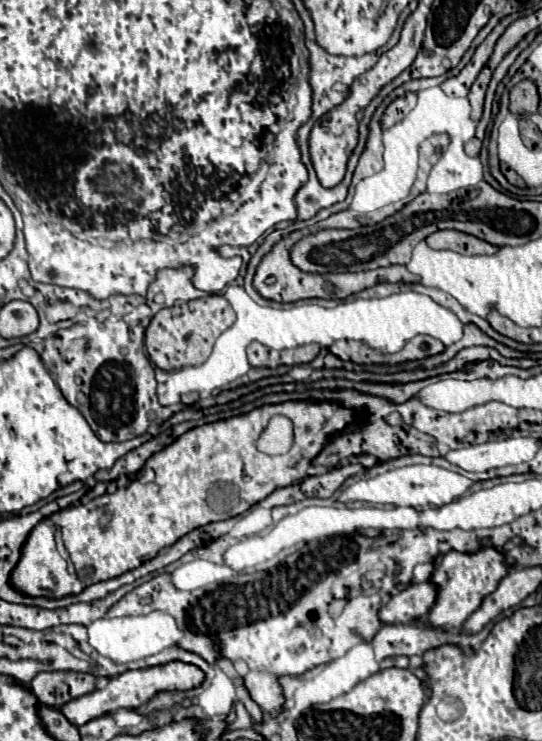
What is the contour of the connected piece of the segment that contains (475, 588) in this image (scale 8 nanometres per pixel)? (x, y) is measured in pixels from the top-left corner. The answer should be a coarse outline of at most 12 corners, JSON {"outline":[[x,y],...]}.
{"outline":[[496,548],[450,550],[432,582],[436,628],[460,630],[508,574]]}

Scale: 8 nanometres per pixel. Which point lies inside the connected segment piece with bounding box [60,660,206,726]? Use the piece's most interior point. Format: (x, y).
(130, 690)

